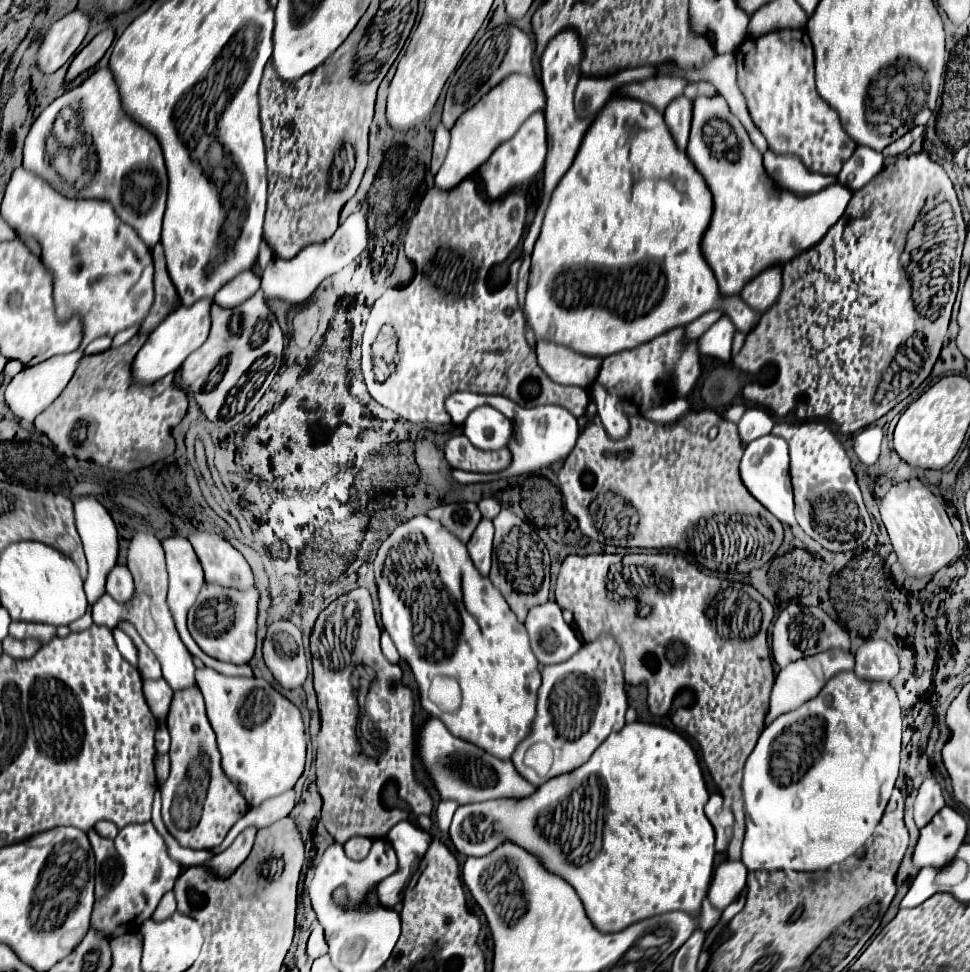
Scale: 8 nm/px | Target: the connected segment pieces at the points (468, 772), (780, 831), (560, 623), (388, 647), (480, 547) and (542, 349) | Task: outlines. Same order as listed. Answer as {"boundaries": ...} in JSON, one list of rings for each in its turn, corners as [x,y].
{"boundaries":[[[[428,718],[426,724],[416,732],[414,752],[422,760],[434,788],[444,792],[446,800],[456,800],[459,805],[484,802],[497,798],[522,798],[530,796],[536,788],[524,780],[510,760],[500,760],[484,752],[482,748],[456,738],[438,718]]],[[[854,672],[836,674],[816,698],[778,716],[764,728],[744,766],[746,838],[742,862],[748,870],[826,870],[852,856],[874,832],[892,794],[902,740],[902,714],[888,682],[860,680]]],[[[546,602],[528,612],[526,628],[530,644],[540,664],[558,664],[572,658],[582,642],[576,632],[564,622],[562,610],[556,602]]],[[[382,632],[382,652],[388,656],[388,660],[390,660],[392,664],[398,664],[396,648],[394,648],[394,644],[392,644],[392,640],[388,638],[388,634],[386,634],[386,632]]],[[[484,518],[476,532],[472,534],[472,540],[468,542],[468,552],[482,576],[488,576],[490,562],[492,562],[492,538],[494,538],[494,524],[492,520]]],[[[526,328],[526,338],[530,346],[536,344],[538,362],[546,370],[550,380],[564,386],[580,386],[580,388],[590,388],[592,380],[596,380],[600,370],[600,358],[590,358],[546,340],[536,342],[530,328]]]]}

